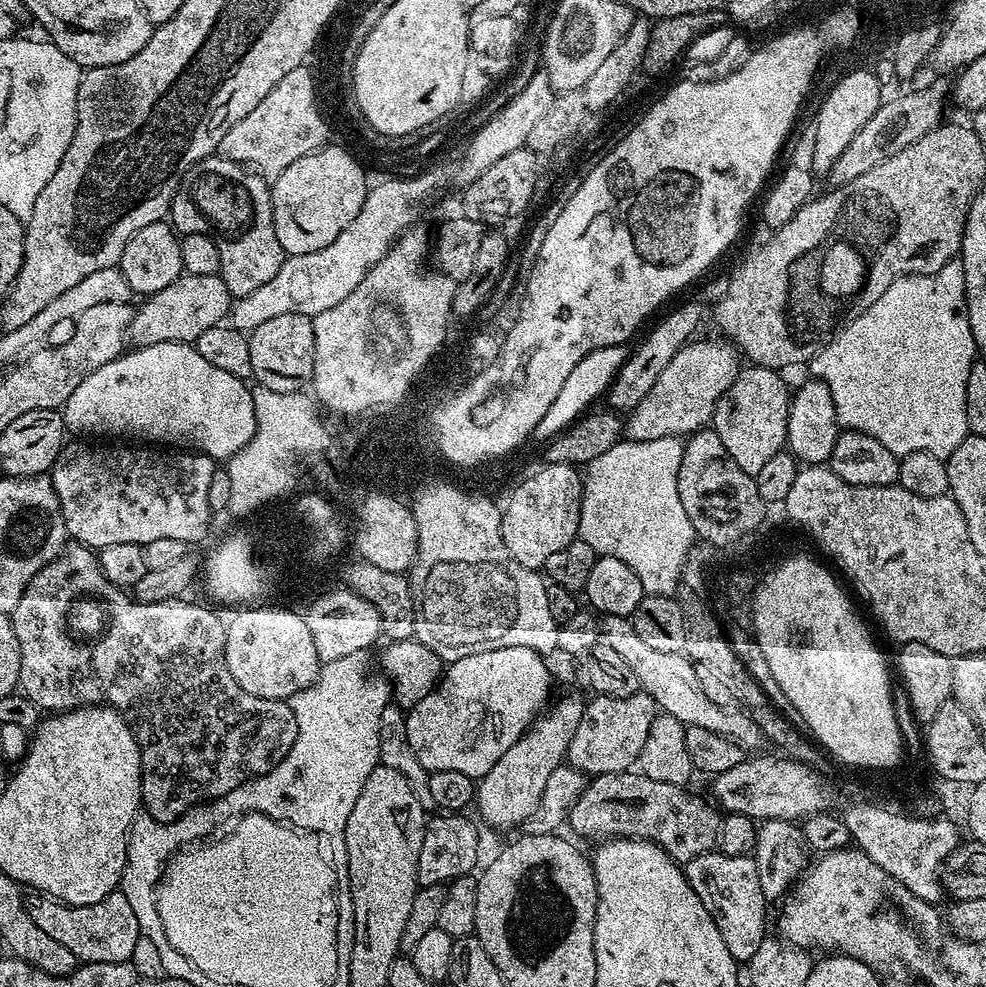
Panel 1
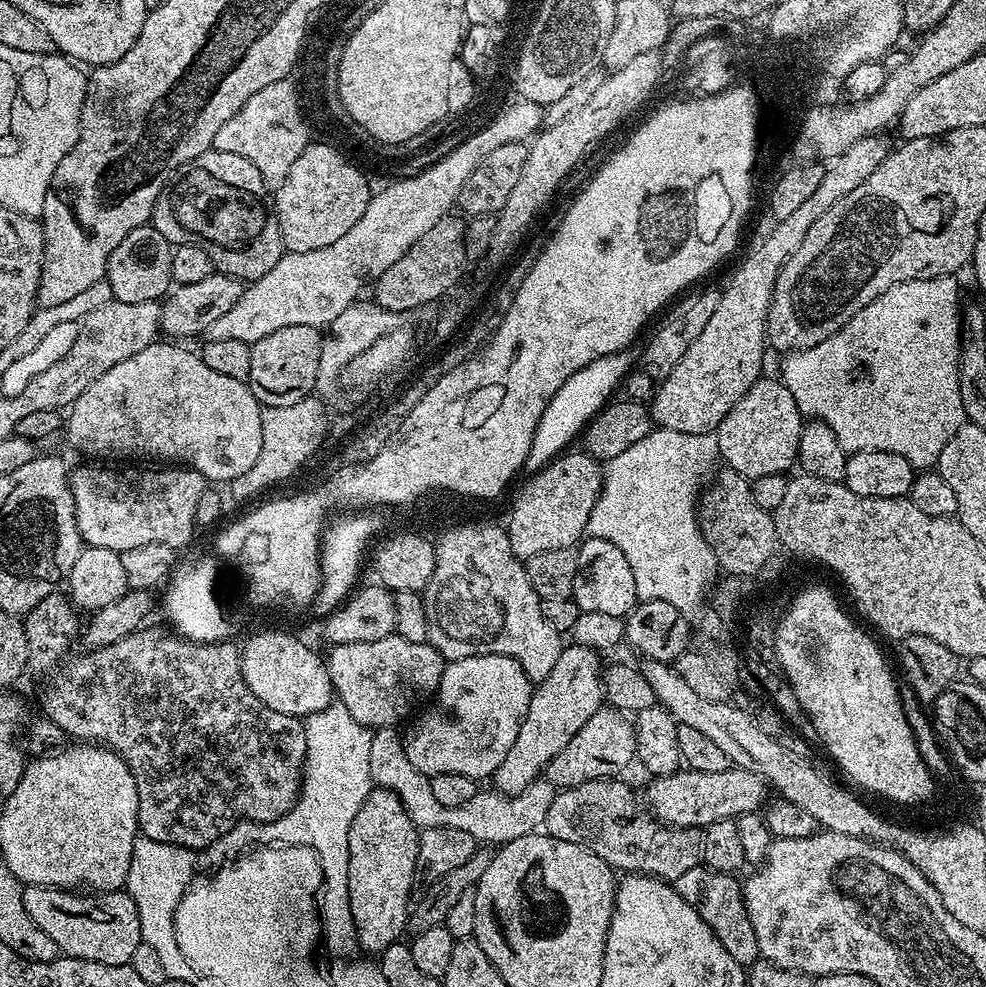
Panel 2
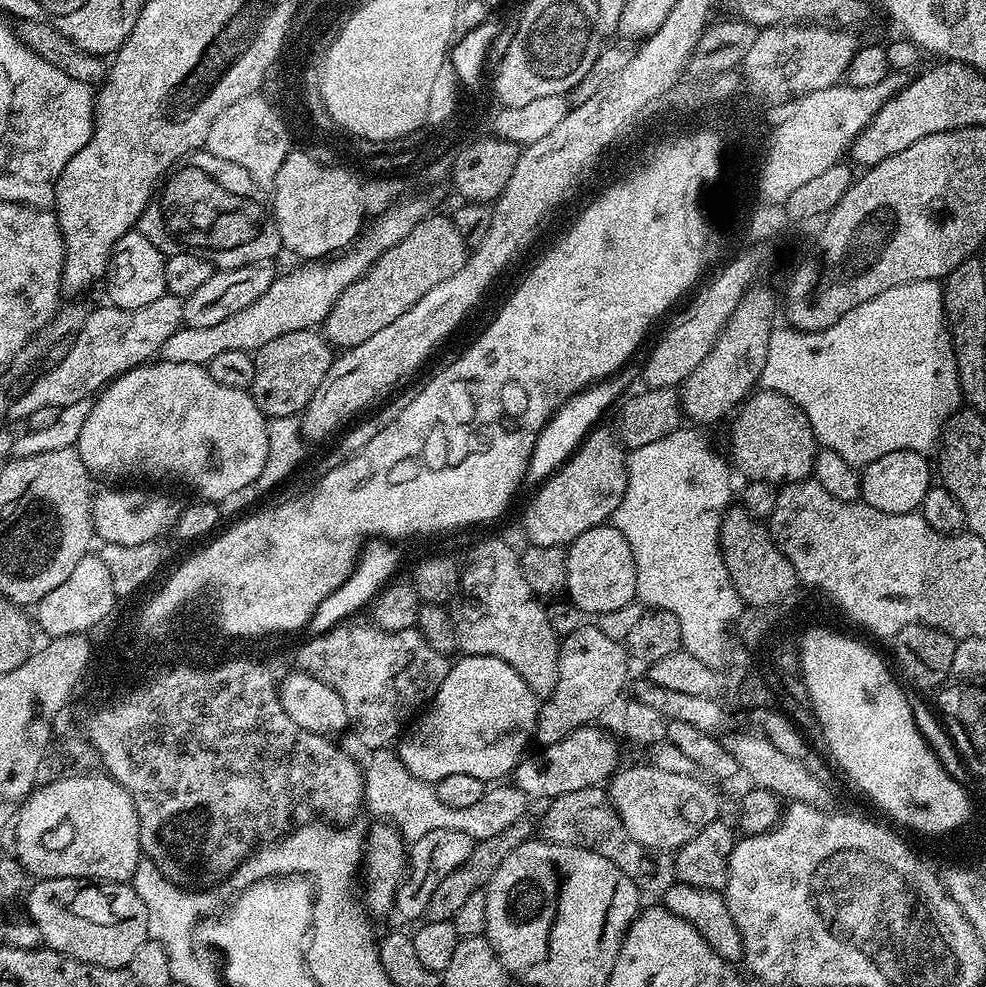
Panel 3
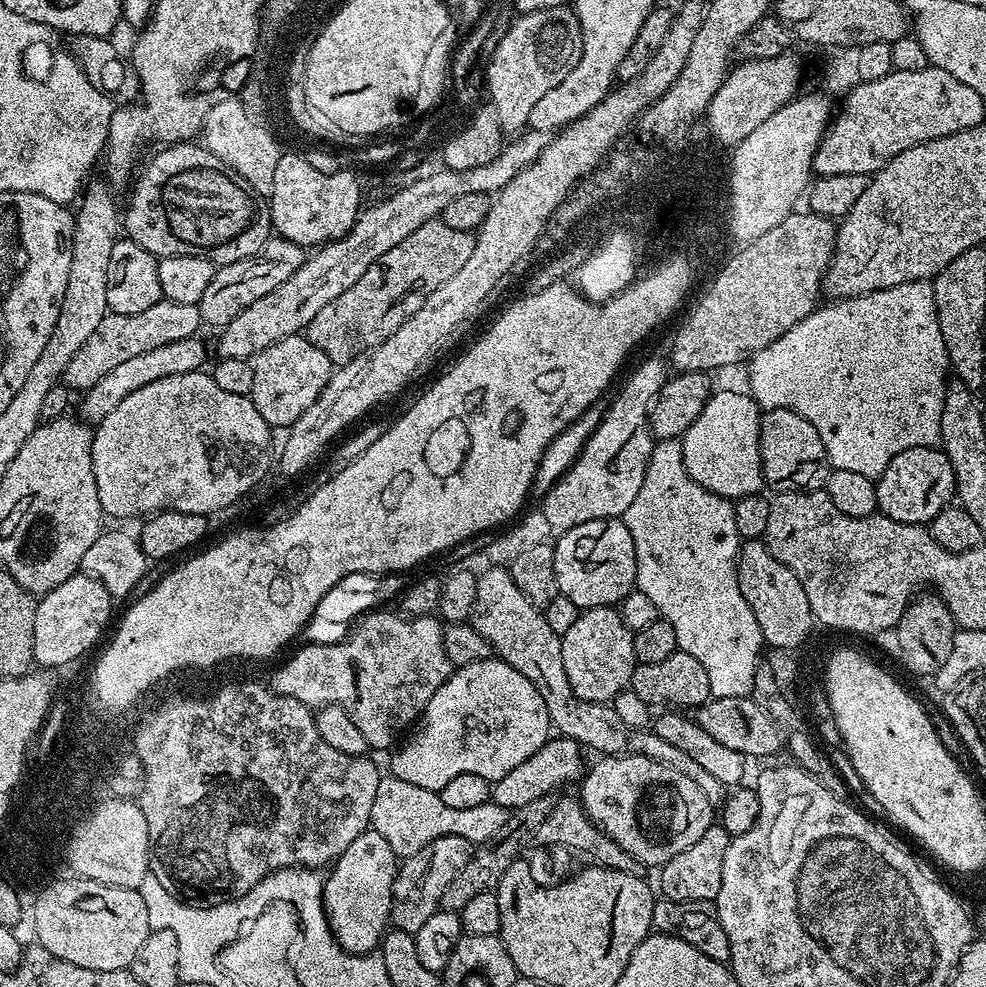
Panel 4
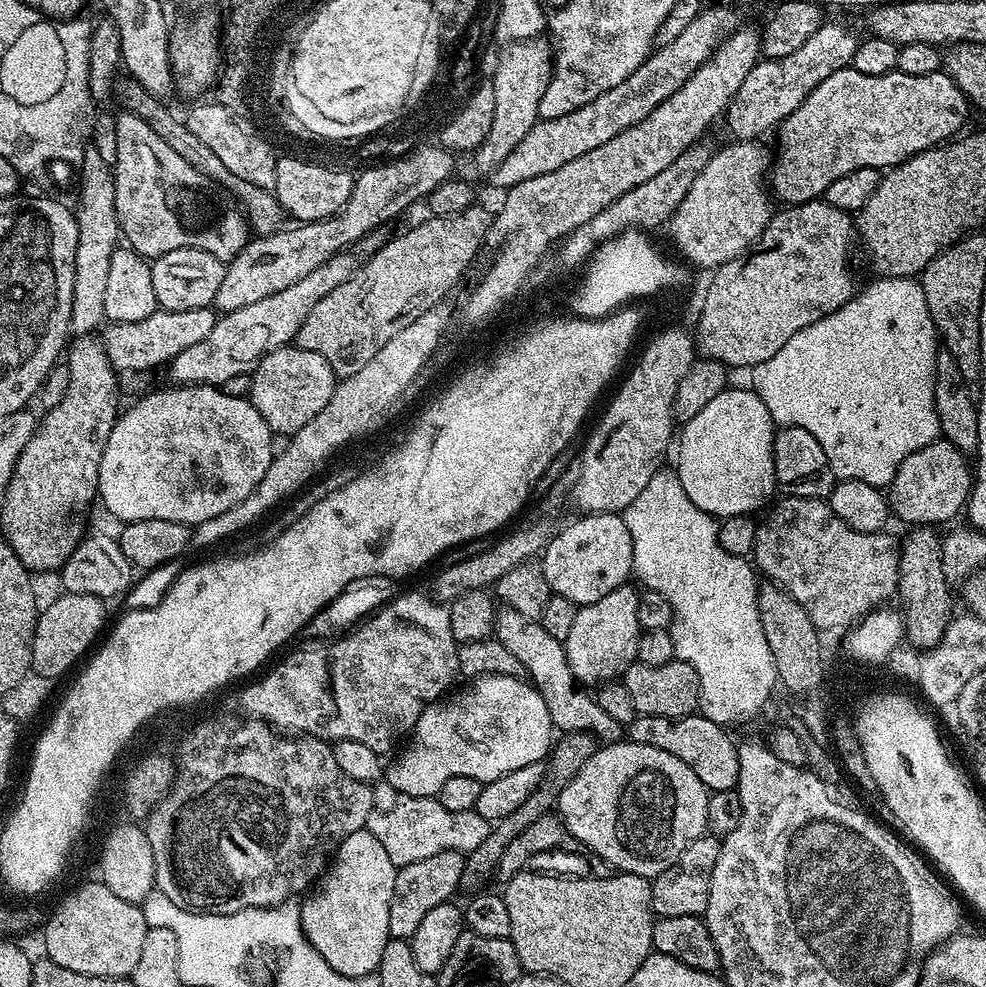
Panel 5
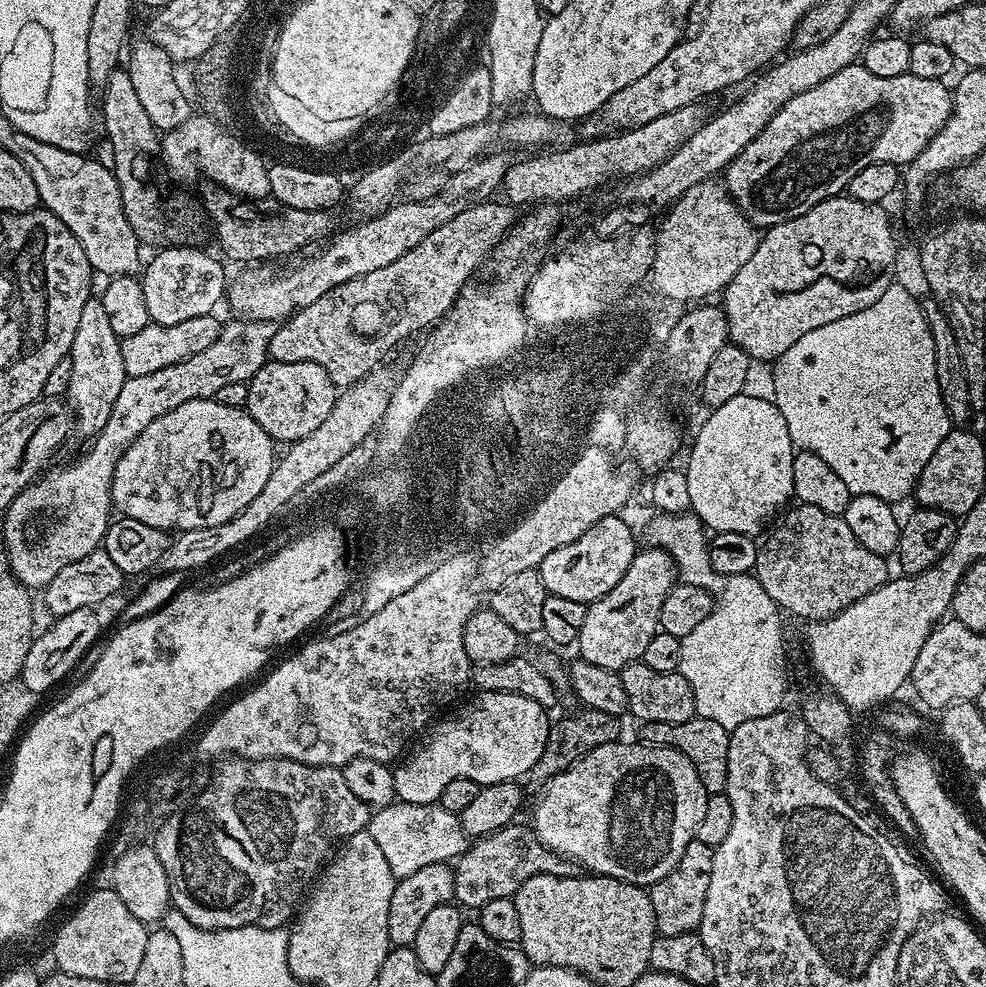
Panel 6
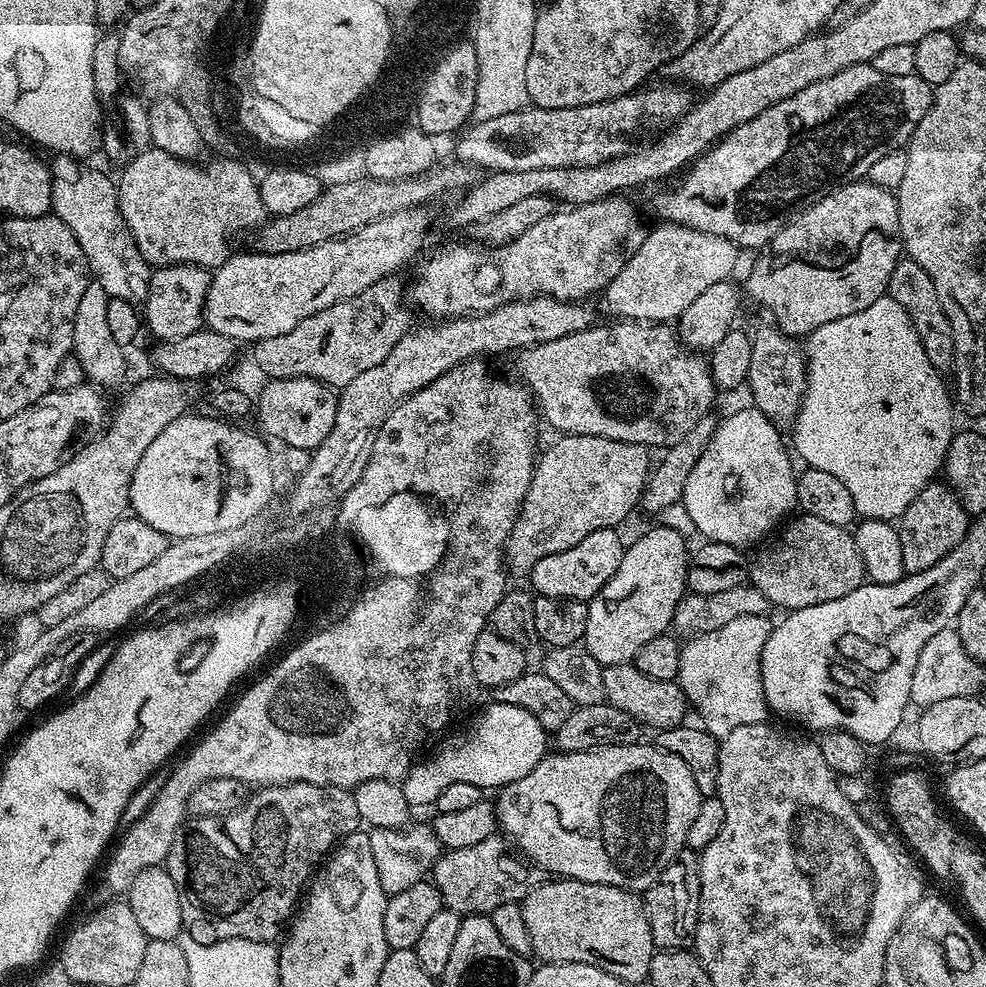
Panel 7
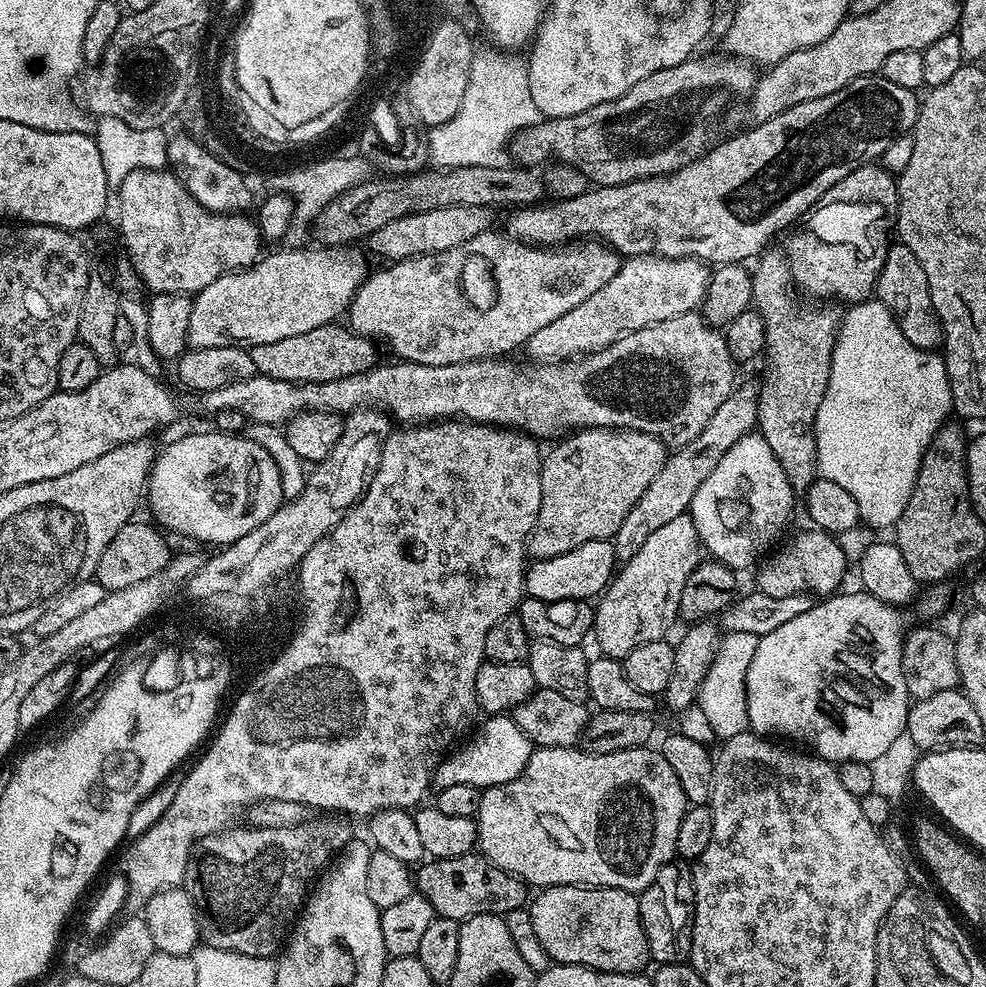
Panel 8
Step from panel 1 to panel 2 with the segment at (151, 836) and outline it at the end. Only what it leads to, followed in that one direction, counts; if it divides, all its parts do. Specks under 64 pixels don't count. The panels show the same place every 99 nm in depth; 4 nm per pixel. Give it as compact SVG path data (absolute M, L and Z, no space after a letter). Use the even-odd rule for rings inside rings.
M142 834L137 835L134 842L126 891L130 898L134 898L134 906L138 906L140 939L153 950L156 944L160 944L158 956L184 956L178 939L176 907L194 880L192 856L194 852L191 848L154 842Z

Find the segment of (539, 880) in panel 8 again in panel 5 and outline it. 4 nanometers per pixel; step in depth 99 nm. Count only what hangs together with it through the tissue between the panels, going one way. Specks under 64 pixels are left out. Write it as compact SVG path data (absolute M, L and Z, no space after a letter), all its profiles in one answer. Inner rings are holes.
M608 742L597 747L596 752L590 758L590 762L586 762L586 766L582 766L582 770L578 770L578 774L574 774L570 786L566 786L566 790L562 790L558 815L564 822L565 830L575 840L582 842L591 855L602 857L608 863L609 869L615 870L617 873L629 872L630 874L655 878L658 874L662 874L662 870L666 870L676 861L679 852L686 850L686 846L690 846L690 842L694 842L699 836L705 835L708 827L706 802L709 795L708 787L700 781L698 774L694 774L694 770L690 770L690 766L686 766L686 762L674 758L674 754L666 754L666 750L658 750L655 746L642 746L631 742Z

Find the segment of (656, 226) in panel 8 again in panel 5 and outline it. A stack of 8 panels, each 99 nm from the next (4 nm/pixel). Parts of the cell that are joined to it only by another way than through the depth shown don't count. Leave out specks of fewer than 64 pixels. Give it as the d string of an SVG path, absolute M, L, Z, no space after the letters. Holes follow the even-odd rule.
M850 66L838 70L830 74L826 82L819 84L808 95L806 102L802 102L802 106L779 125L780 145L770 164L771 191L774 196L776 191L777 198L784 200L780 202L785 205L805 204L821 199L830 182L842 178L842 174L851 174L852 171L863 168L895 168L914 154L951 141L961 131L959 128L967 122L968 108L970 109L968 97L944 70L922 77L899 71L867 76L858 74L858 70Z

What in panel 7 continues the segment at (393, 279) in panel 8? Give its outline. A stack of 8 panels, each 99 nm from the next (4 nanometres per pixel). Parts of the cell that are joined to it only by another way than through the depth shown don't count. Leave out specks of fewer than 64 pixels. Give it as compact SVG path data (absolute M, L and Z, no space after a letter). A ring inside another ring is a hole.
M613 194L607 196L605 200L568 206L563 210L557 210L554 214L550 214L550 218L542 218L542 222L537 222L535 226L530 226L530 230L526 230L526 234L518 234L518 238L514 238L510 242L497 244L484 250L488 252L476 252L476 248L472 244L456 244L453 248L444 248L441 252L434 253L429 260L421 259L419 261L419 264L421 263L420 269L417 270L416 277L412 280L412 288L410 284L411 303L413 300L426 315L433 316L433 321L440 322L445 318L459 318L461 316L475 316L481 312L493 312L494 309L501 308L504 304L510 304L515 300L527 300L530 296L553 296L556 300L563 300L565 302L582 302L588 298L586 296L590 296L594 292L596 294L603 293L608 283L626 266L626 262L630 262L630 258L634 258L634 254L638 254L638 246L642 246L642 242L649 233L647 227L643 228L640 225L640 218L636 214L635 206L630 201L624 199L628 198L620 194Z

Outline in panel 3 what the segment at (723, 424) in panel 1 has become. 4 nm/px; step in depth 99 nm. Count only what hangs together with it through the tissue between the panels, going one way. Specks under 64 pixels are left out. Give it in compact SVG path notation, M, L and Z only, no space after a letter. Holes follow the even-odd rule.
M756 390L739 405L735 416L730 460L745 472L748 480L783 486L812 476L818 451L816 435L806 414L793 400L777 392Z

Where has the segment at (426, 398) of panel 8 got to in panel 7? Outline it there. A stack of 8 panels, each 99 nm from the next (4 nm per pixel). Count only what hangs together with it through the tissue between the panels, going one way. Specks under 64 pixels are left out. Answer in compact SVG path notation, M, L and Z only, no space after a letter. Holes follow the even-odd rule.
M608 322L612 324L604 324L593 326L575 332L569 336L562 338L554 338L554 342L542 342L534 344L530 348L525 348L519 353L520 356L516 360L516 368L521 372L523 383L526 385L535 407L538 409L539 415L552 428L557 428L557 433L567 434L569 436L601 436L602 438L610 438L618 442L630 442L631 444L643 444L649 449L659 450L667 449L674 442L682 442L682 438L686 438L686 434L690 434L690 430L694 430L694 426L698 426L698 422L702 417L709 415L713 411L712 399L718 395L716 383L712 380L712 370L709 361L703 355L697 354L695 351L689 350L680 343L680 337L675 331L672 332L667 323L664 322Z

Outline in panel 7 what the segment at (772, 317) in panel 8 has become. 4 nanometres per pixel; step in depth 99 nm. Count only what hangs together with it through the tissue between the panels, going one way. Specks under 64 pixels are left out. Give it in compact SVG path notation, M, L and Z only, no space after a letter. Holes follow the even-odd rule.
M767 322L751 333L750 370L746 388L752 391L751 403L777 428L784 430L795 424L808 385L808 361L801 341L788 336L775 323Z

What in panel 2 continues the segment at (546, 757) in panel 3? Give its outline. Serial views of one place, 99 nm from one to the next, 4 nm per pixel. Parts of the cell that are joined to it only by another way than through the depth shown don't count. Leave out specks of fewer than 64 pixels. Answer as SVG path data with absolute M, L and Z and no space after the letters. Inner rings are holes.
M602 706L594 718L590 718L590 722L586 722L586 726L582 726L574 738L570 738L566 750L548 763L546 779L552 783L553 789L573 788L582 782L615 777L635 760L636 730L633 721L611 706Z

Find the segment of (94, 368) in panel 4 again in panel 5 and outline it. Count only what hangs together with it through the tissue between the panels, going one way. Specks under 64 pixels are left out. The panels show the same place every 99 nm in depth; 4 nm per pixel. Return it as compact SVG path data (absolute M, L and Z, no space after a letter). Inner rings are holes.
M211 307L173 312L157 310L150 314L150 318L142 318L142 322L109 323L102 332L104 349L117 373L144 372L159 364L167 365L175 356L182 354L182 350L202 342L202 338L214 330L217 319L217 313Z

